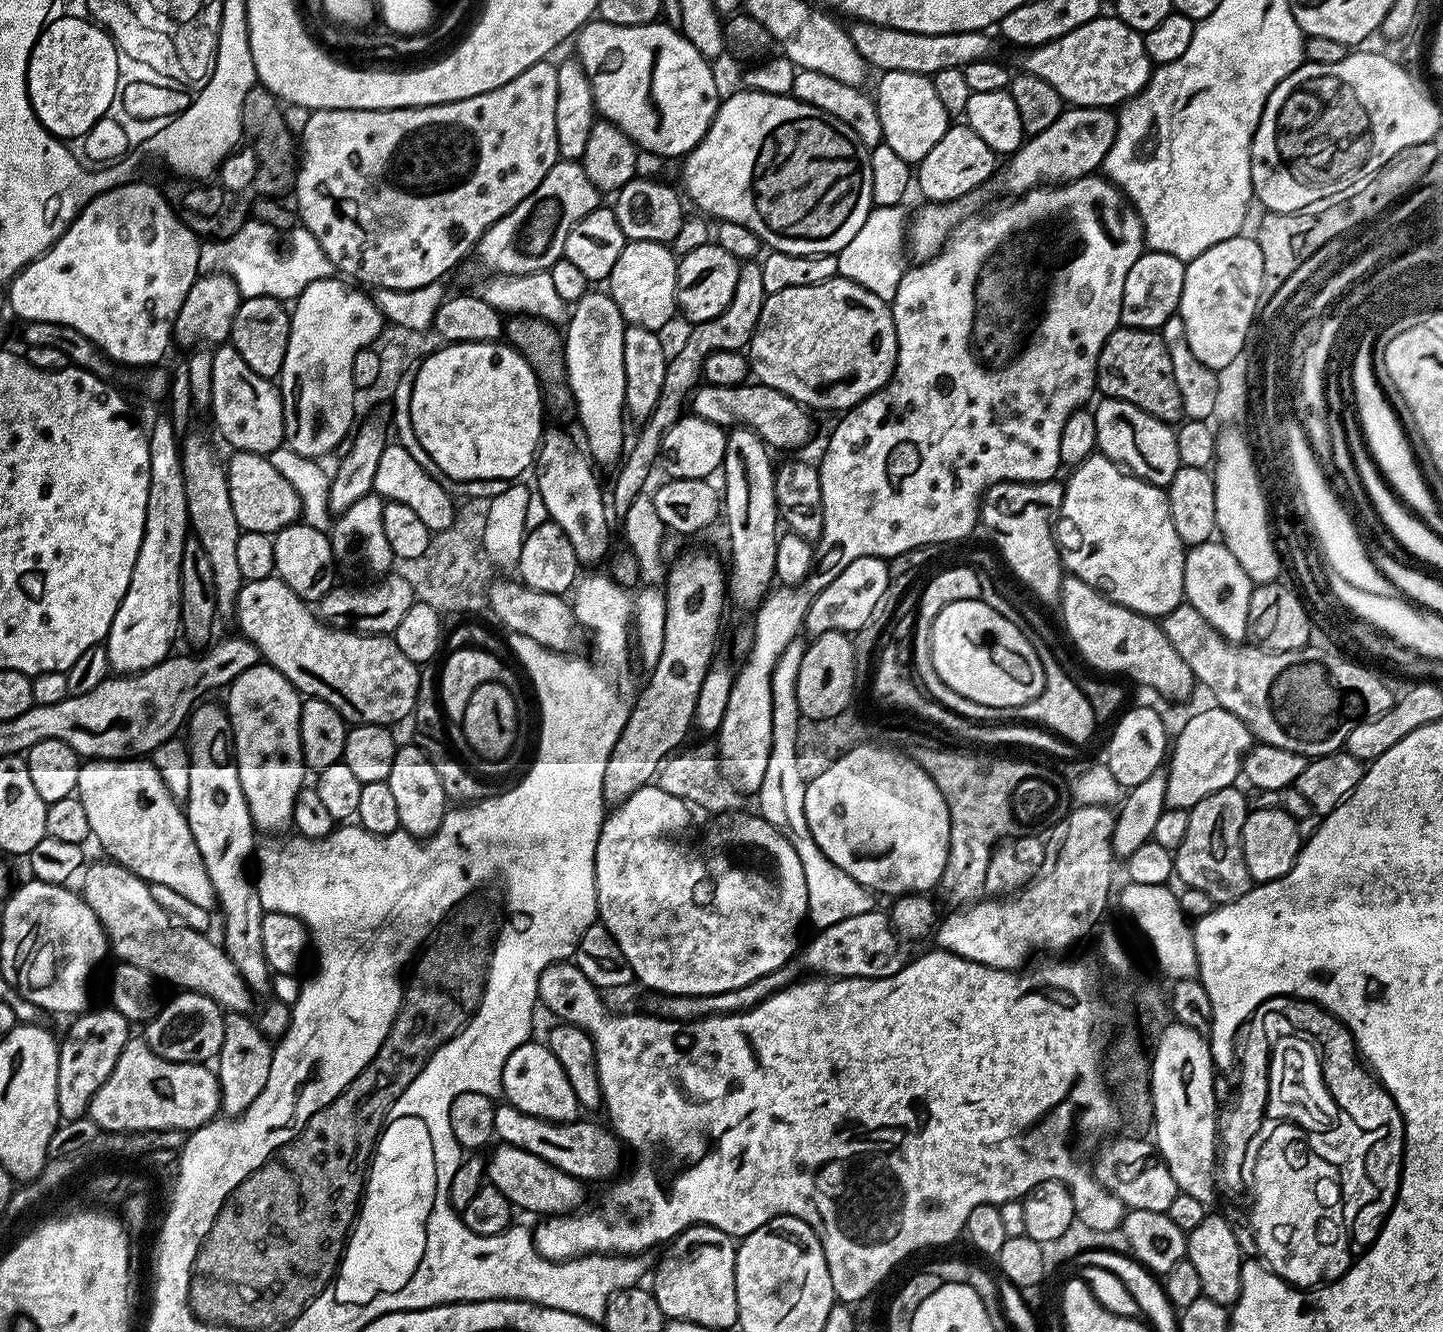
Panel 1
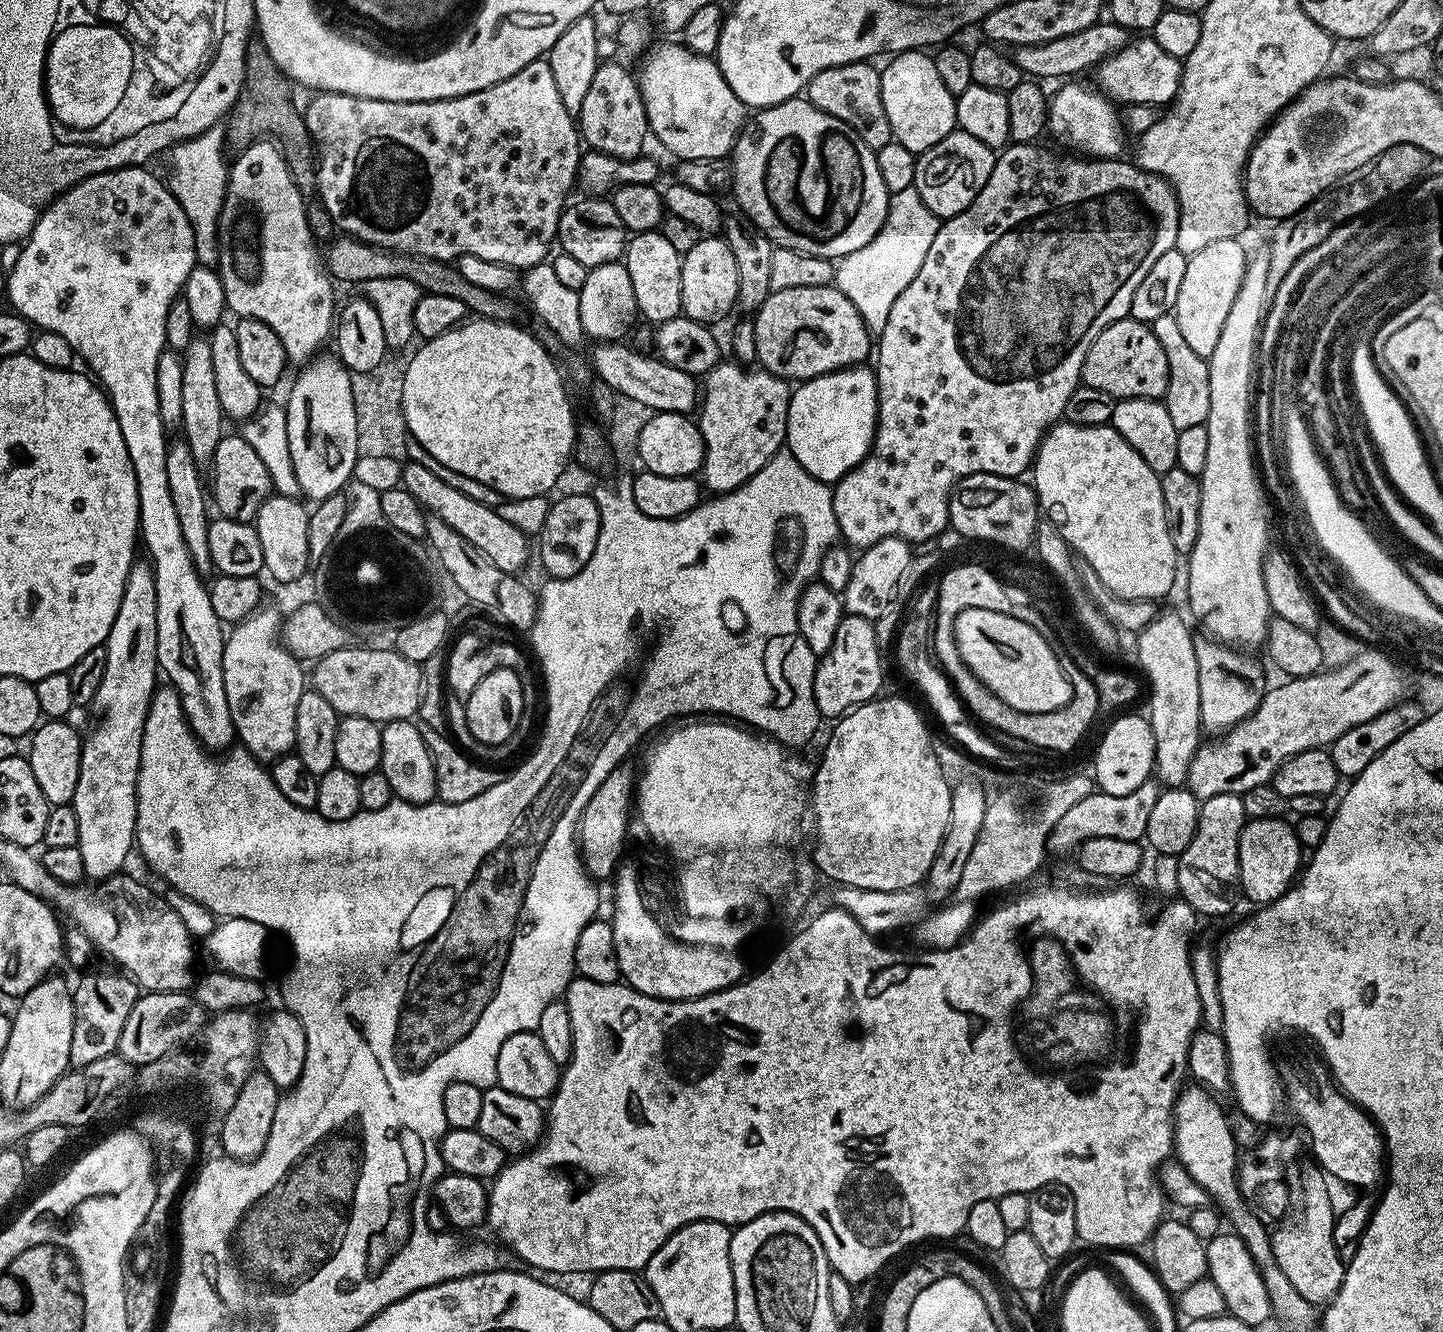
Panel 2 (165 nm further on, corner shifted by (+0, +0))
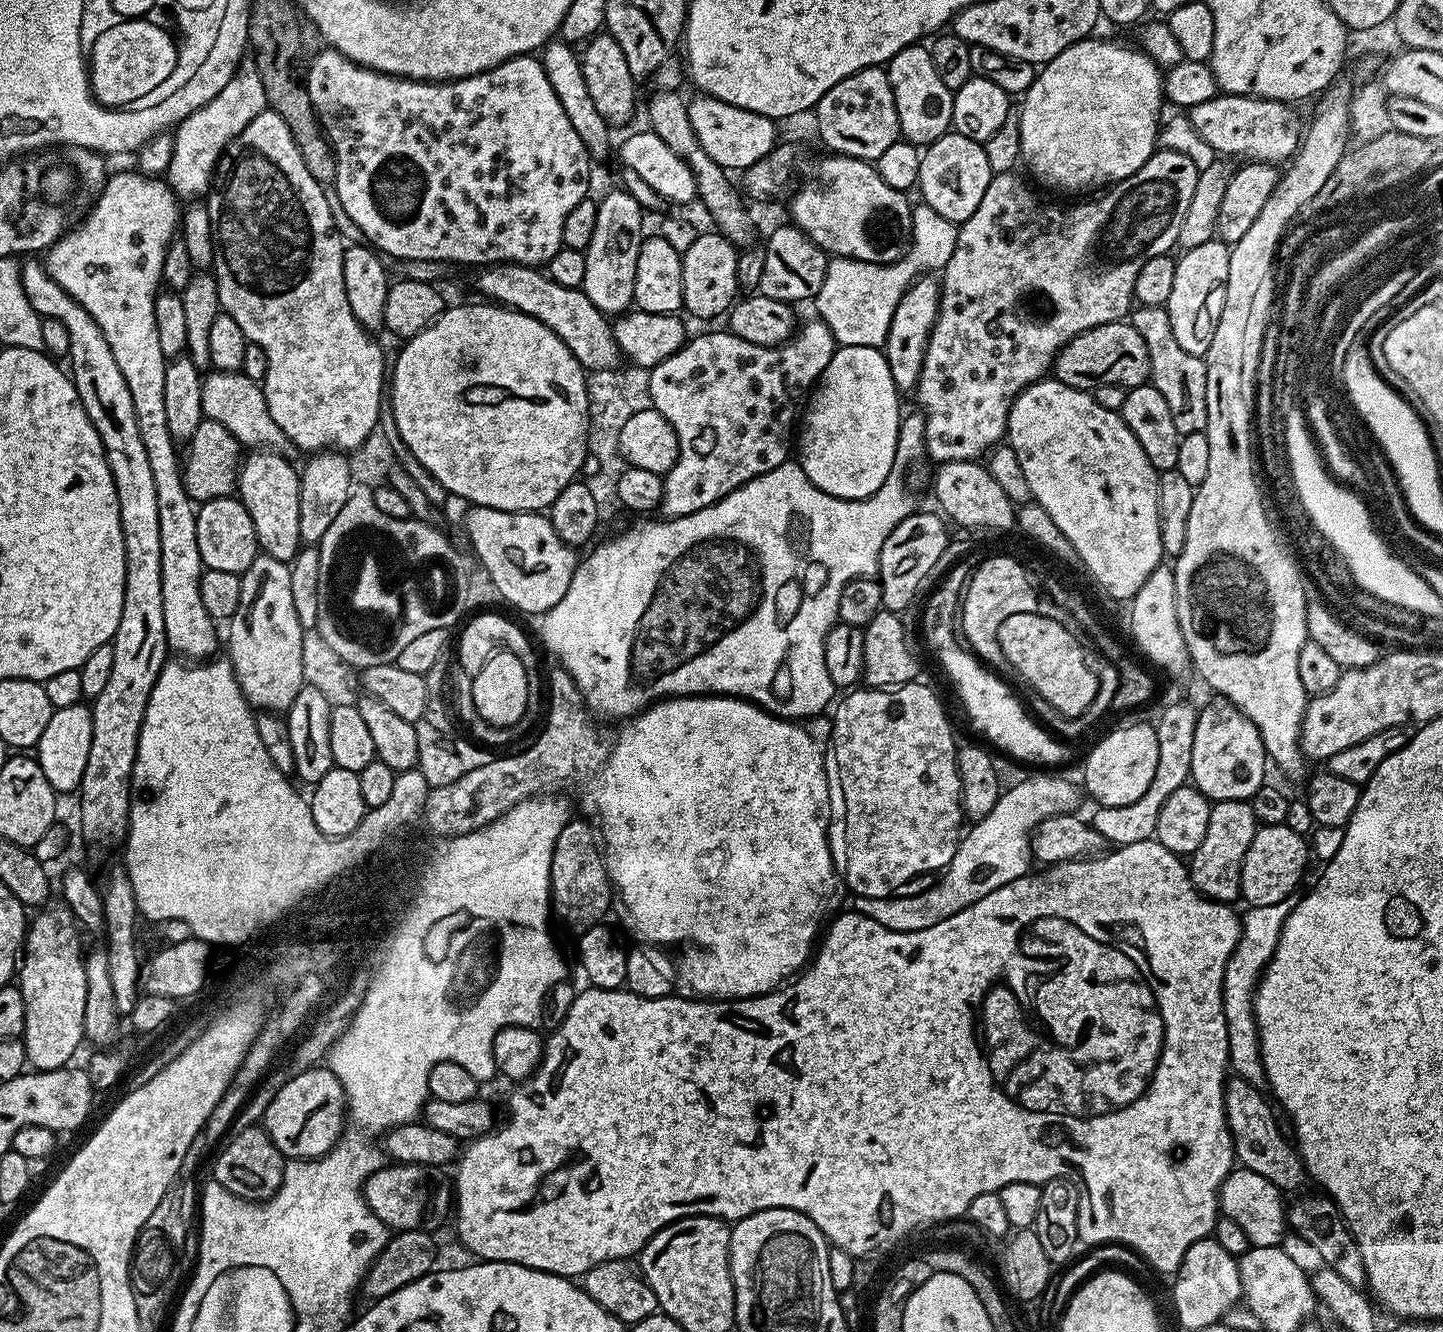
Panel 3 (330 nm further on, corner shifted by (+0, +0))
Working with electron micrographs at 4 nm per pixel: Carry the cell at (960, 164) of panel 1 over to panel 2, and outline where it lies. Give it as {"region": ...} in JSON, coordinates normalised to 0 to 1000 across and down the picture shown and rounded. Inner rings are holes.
{"region":[[[660,98],[653,104],[644,113],[637,115],[635,119],[635,137],[633,140],[638,146],[639,152],[647,161],[651,164],[663,162],[683,140],[683,134],[686,134],[686,128],[689,128],[690,117],[688,112],[684,111],[675,101],[669,101],[665,98]]]}

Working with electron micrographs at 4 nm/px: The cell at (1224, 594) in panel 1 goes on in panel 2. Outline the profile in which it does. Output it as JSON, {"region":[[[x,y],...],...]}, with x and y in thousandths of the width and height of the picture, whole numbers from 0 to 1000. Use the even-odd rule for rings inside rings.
{"region":[[[836,476],[830,477],[827,480],[827,494],[830,494],[830,521],[832,522],[832,545],[835,550],[848,551],[855,544],[859,544],[872,533],[876,526],[877,513],[876,514],[876,502],[870,495],[870,492],[860,488],[856,485],[847,483]]]}

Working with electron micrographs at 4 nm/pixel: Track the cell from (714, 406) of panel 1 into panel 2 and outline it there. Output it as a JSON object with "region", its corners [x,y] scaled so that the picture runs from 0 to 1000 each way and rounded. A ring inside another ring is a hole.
{"region":[[[413,257],[410,259],[410,270],[409,276],[411,280],[421,290],[424,291],[425,295],[433,297],[435,300],[439,300],[441,303],[444,303],[446,306],[452,306],[453,310],[456,309],[473,309],[479,310],[484,303],[484,285],[483,283],[475,281],[470,278],[470,275],[464,275],[460,270],[450,266],[448,264],[441,264],[439,261],[432,257]]]}

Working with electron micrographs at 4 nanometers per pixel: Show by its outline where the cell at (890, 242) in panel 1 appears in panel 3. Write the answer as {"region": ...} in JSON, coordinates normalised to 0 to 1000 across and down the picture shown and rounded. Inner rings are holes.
{"region":[[[635,152],[632,157],[632,179],[624,194],[617,198],[604,198],[587,194],[574,194],[570,218],[567,218],[565,236],[578,251],[582,260],[613,259],[617,243],[626,220],[639,206],[652,203],[663,184],[665,170],[653,164],[644,153]]]}

